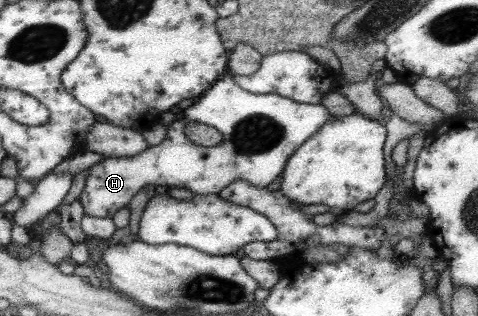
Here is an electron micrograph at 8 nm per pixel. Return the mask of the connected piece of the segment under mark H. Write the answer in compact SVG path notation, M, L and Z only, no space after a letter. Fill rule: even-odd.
M226 72L211 83L196 102L183 109L181 120L173 121L166 126L165 138L158 145L149 146L132 157L102 158L91 165L87 169L84 187L77 200L83 207L84 216L111 219L119 209L128 206L128 201L144 185L184 187L192 194L217 194L233 179L243 179L255 186L264 187L281 175L287 159L296 151L296 147L300 147L310 135L333 118L336 117L330 115L330 112L320 104L298 103L276 94L250 93L234 83L231 75ZM190 122L204 124L219 131L222 139L220 145L201 146L190 142L185 137L185 127Z

